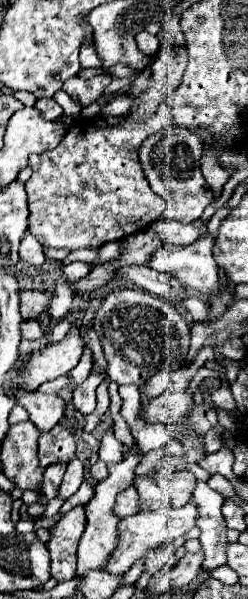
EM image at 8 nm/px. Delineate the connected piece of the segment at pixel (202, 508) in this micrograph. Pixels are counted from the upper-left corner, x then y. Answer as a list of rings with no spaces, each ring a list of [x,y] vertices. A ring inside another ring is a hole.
[[[198,482],[192,494],[192,500],[198,510],[196,526],[200,526],[200,542],[204,550],[204,570],[218,568],[226,564],[226,554],[222,544],[226,544],[226,522],[220,512],[220,506],[224,502],[222,494],[212,490],[206,482]]]

